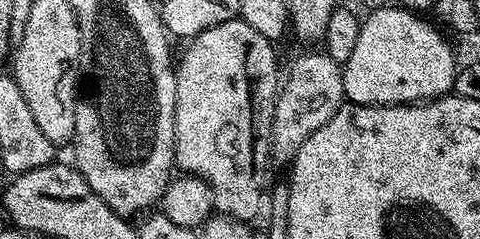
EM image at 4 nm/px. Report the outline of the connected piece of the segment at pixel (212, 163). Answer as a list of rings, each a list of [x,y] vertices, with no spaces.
[[[240,16],[227,20],[223,24],[215,24],[215,28],[207,28],[207,32],[199,32],[188,43],[185,55],[180,55],[176,63],[177,71],[177,95],[175,96],[175,140],[173,141],[173,156],[178,171],[187,174],[198,174],[209,183],[213,193],[213,205],[222,214],[237,218],[241,222],[252,223],[252,218],[257,213],[262,213],[263,203],[267,198],[267,185],[265,186],[265,165],[270,165],[269,137],[273,127],[273,105],[277,103],[279,89],[279,70],[277,74],[277,54],[273,51],[274,43],[259,34]]]

